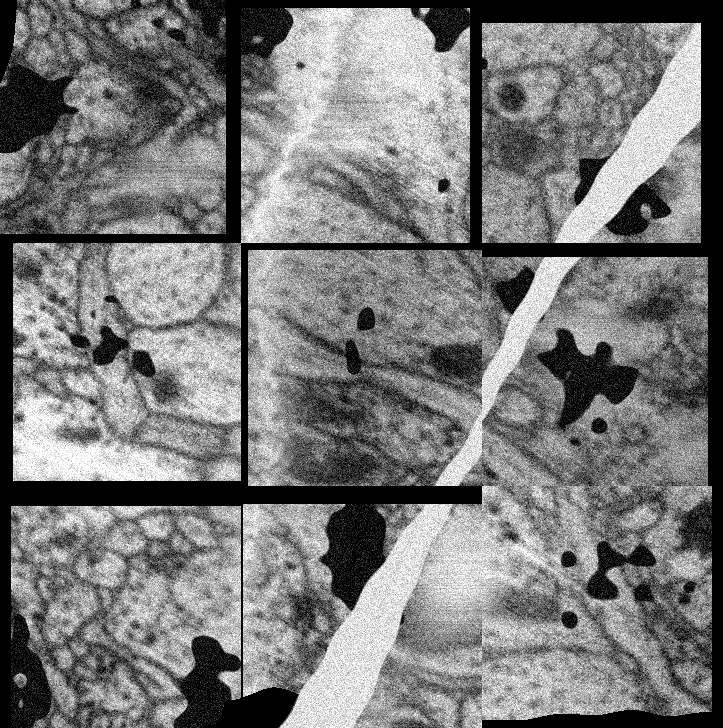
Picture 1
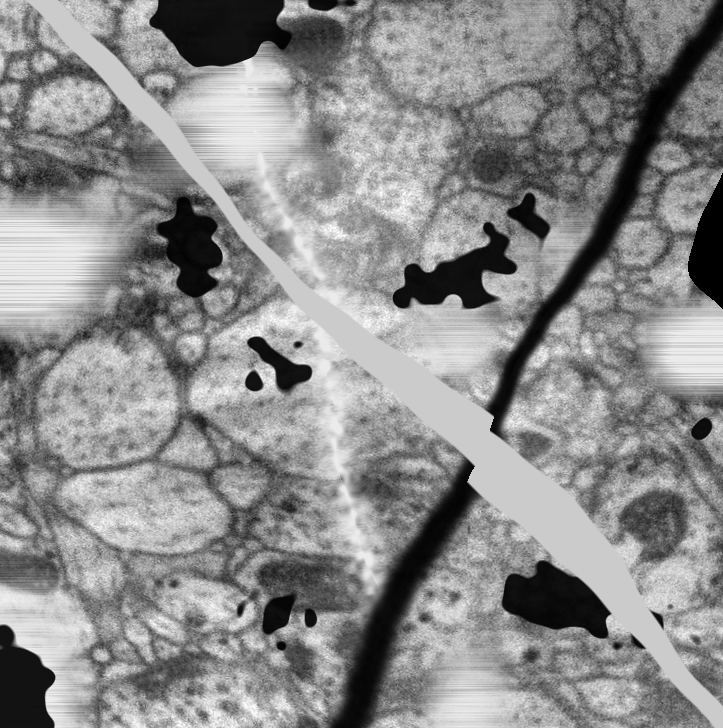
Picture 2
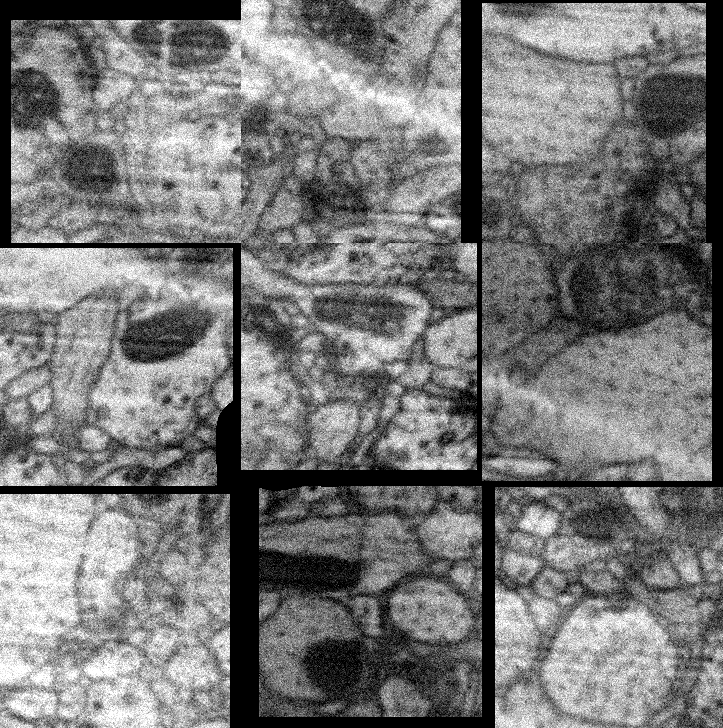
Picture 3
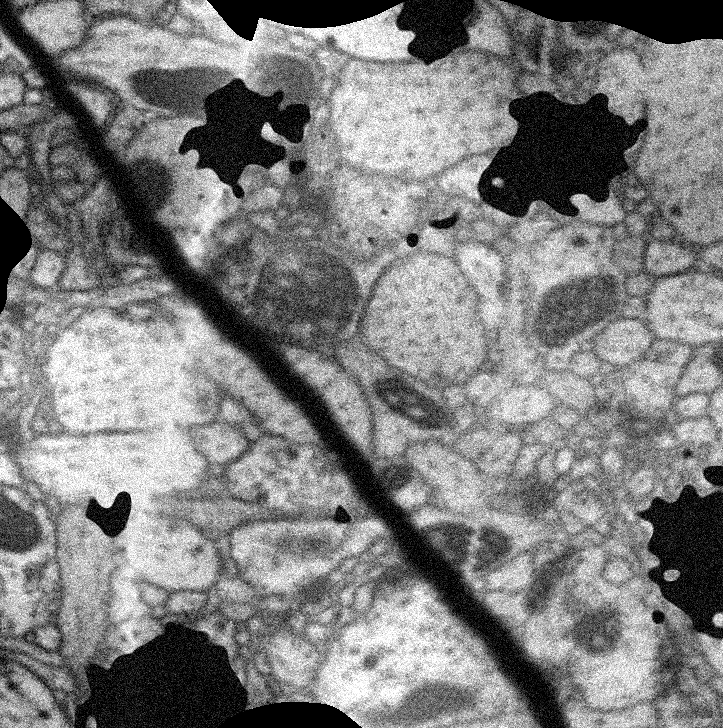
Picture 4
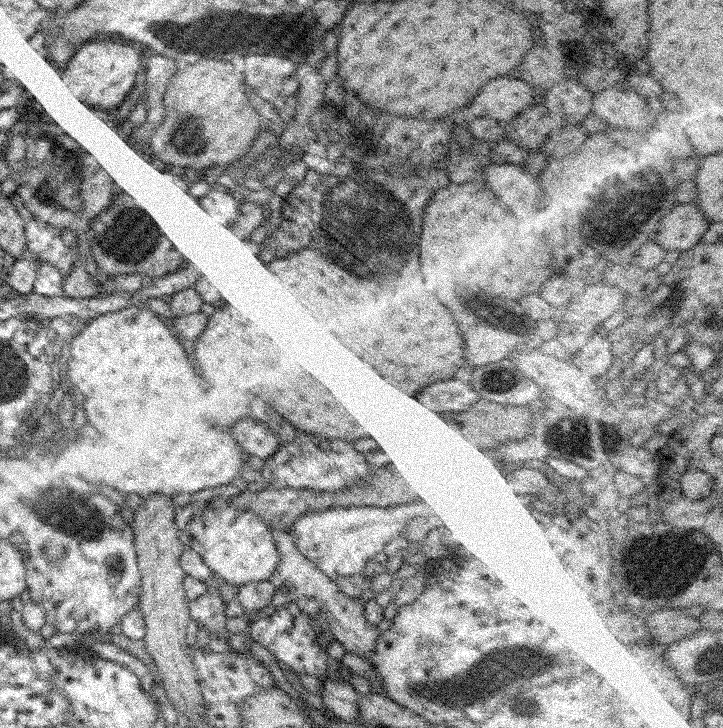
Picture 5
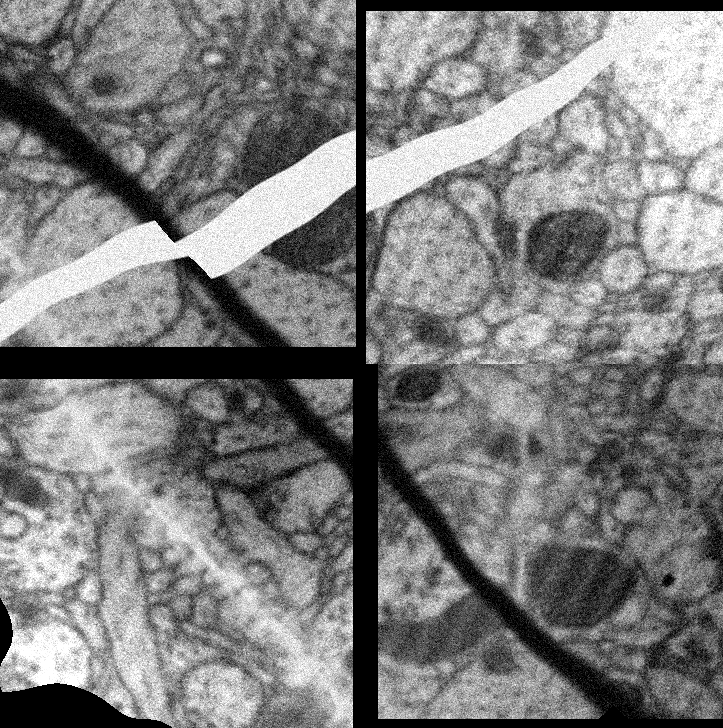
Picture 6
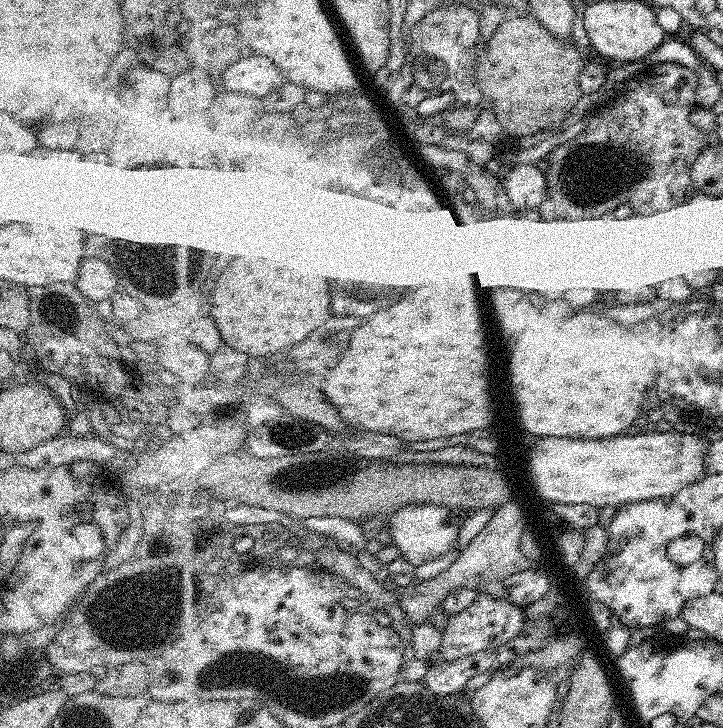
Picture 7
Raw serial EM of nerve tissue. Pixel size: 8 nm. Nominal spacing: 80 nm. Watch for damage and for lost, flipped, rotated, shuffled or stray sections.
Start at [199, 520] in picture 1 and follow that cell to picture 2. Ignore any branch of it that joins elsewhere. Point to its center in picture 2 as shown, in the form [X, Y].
[163, 627]

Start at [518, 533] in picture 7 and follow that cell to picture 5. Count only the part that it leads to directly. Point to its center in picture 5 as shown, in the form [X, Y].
[295, 577]

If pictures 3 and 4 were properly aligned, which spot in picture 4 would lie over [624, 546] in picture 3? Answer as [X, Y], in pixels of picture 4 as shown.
[127, 251]

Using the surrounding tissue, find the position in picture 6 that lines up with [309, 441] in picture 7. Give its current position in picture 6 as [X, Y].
[394, 395]

